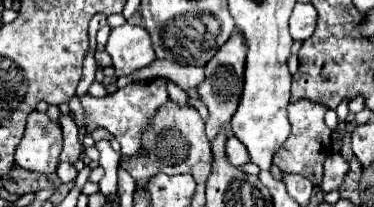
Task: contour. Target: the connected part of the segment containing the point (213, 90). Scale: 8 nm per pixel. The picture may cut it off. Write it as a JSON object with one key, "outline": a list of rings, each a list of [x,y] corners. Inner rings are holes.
{"outline":[[[232,32],[232,38],[214,54],[214,58],[206,64],[206,80],[198,86],[200,98],[210,110],[210,118],[206,122],[206,136],[212,140],[222,124],[228,124],[232,114],[236,112],[240,94],[242,94],[242,82],[244,82],[244,60],[246,60],[246,42],[240,32]]]}

